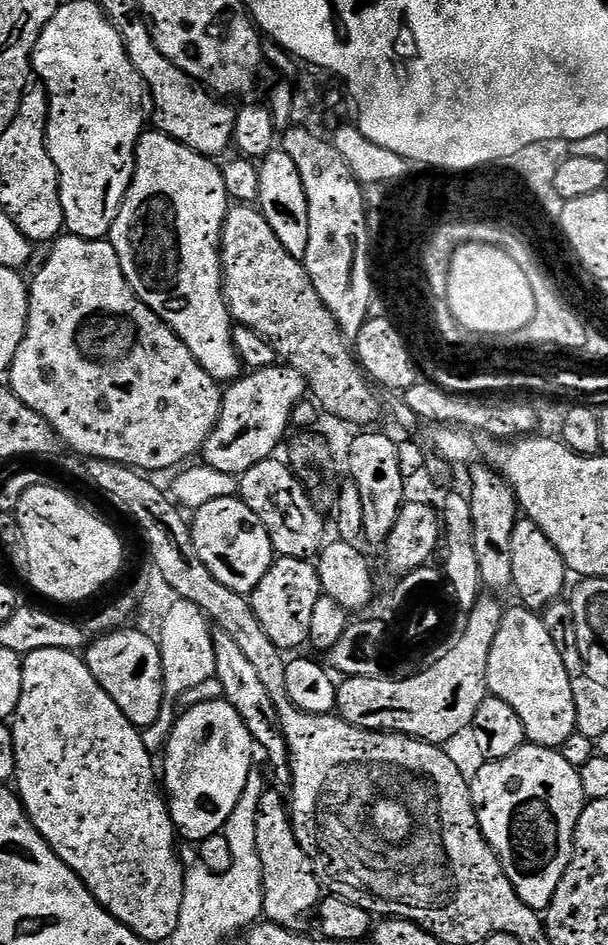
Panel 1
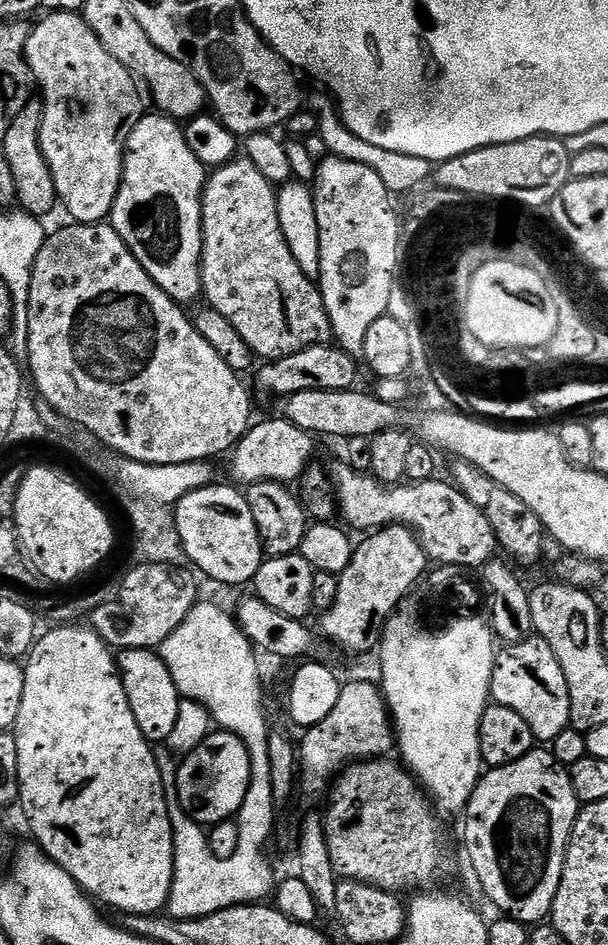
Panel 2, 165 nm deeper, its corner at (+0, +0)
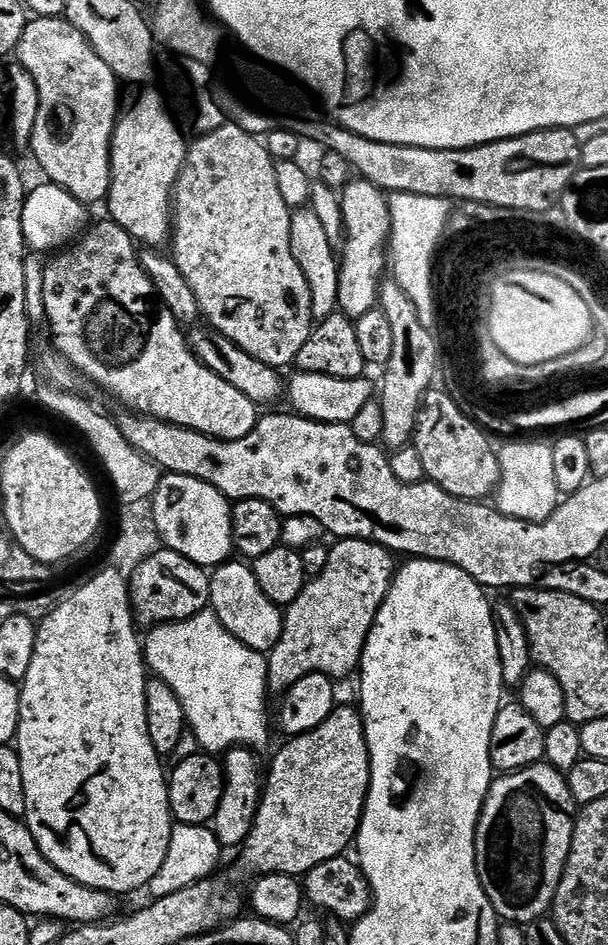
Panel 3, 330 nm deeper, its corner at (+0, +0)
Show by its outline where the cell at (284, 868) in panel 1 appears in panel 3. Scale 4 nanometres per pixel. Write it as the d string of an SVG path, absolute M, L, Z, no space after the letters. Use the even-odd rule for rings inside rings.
M344 538L336 544L333 543L331 550L330 562L326 562L326 570L322 570L320 576L311 577L305 583L302 594L298 594L293 604L287 605L284 612L282 638L278 638L278 646L274 646L272 651L267 653L268 687L273 693L287 692L311 672L339 678L339 676L348 676L351 672L353 675L360 667L360 659L364 653L368 635L392 585L394 556L381 544L374 544L370 540Z

